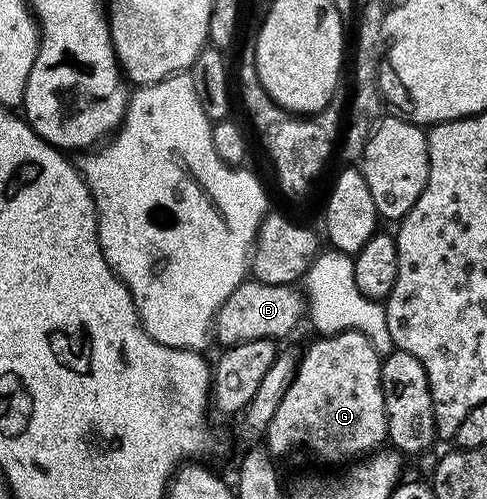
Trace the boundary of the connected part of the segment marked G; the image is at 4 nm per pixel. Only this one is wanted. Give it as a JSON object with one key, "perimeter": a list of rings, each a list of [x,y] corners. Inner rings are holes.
{"perimeter":[[[353,329],[345,333],[320,335],[315,339],[317,341],[308,350],[303,350],[294,383],[290,383],[290,391],[286,391],[282,403],[278,403],[278,411],[274,411],[274,419],[270,419],[266,448],[276,459],[305,449],[310,456],[317,457],[328,465],[343,466],[345,463],[363,459],[369,453],[375,453],[388,441],[386,403],[382,399],[380,378],[382,357],[374,351],[366,335]]]}

